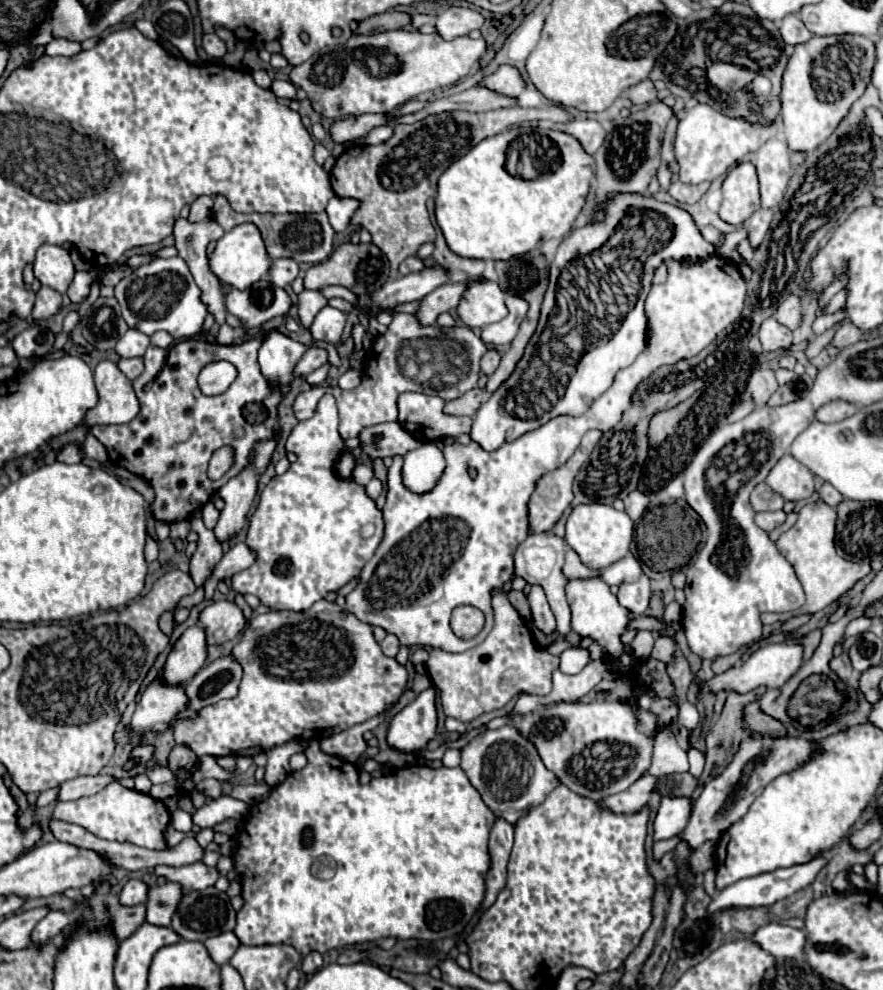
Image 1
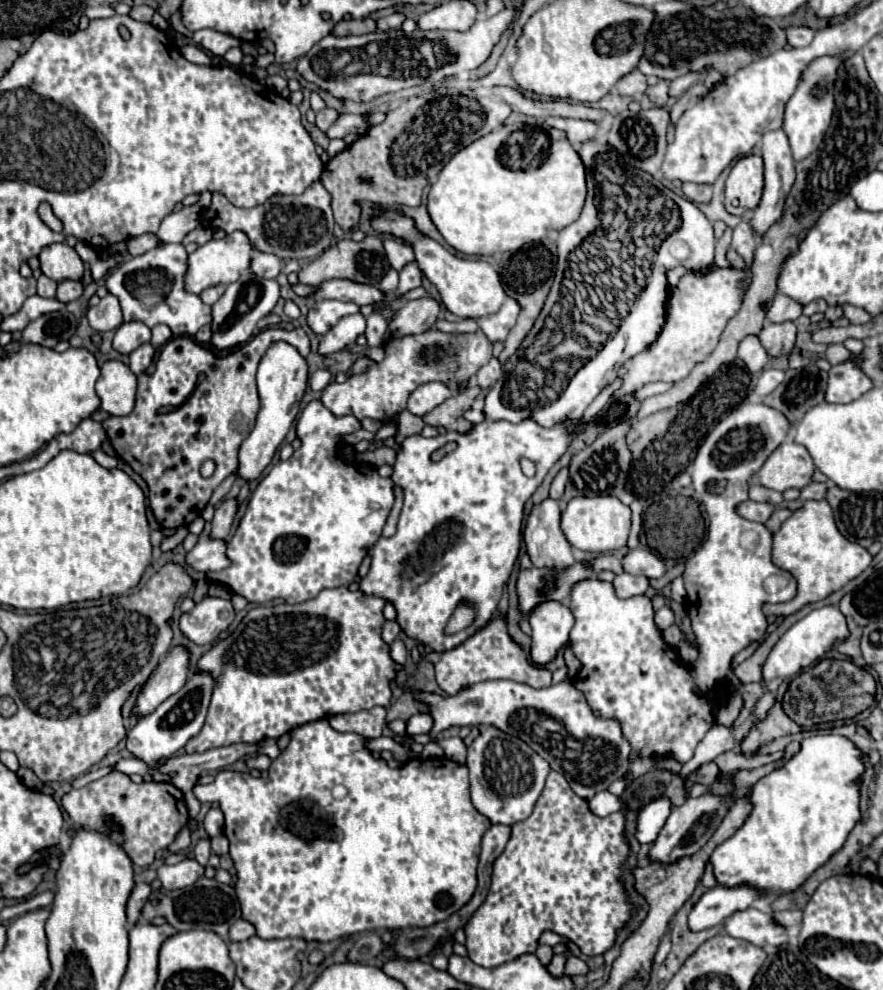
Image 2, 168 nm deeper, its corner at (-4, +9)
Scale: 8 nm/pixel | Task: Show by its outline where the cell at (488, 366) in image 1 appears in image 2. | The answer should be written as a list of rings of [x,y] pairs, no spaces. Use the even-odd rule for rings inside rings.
[[[493,357],[487,365],[483,365],[483,367],[479,369],[479,373],[477,373],[477,383],[479,383],[481,389],[491,387],[501,375],[503,375],[503,367],[501,367],[501,363],[497,361],[497,357]]]

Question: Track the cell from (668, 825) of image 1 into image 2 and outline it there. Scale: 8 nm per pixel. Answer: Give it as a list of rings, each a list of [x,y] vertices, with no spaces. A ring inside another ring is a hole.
[[[667,797],[651,801],[647,807],[639,813],[639,825],[637,825],[637,839],[641,843],[653,843],[663,829],[665,821],[669,819],[673,811],[673,803]]]

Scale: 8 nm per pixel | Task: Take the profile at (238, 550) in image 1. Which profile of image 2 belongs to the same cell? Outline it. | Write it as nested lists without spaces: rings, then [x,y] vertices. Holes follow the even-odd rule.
[[[203,529],[199,535],[199,543],[187,553],[187,565],[197,571],[223,571],[231,565],[227,557],[227,543],[209,539],[209,531]]]

